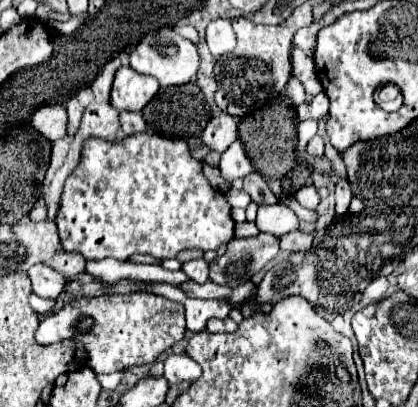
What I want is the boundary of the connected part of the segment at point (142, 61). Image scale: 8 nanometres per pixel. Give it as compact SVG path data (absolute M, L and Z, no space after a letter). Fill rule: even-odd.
M162 28L160 32L150 32L148 36L144 36L144 40L130 54L130 66L140 74L154 76L160 86L180 86L194 82L200 66L200 56L190 40L182 38L172 28Z

